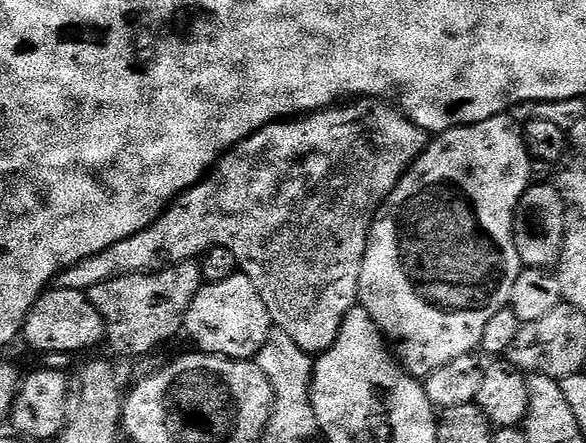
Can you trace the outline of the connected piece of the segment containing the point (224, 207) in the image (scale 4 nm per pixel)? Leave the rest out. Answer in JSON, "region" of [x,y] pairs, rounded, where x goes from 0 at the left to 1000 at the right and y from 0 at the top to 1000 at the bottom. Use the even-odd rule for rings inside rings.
{"region":[[[602,223],[594,233],[577,233],[560,246],[544,246],[538,255],[457,282],[399,327],[363,375],[348,409],[341,409],[338,418],[328,418],[317,436],[309,438],[271,494],[265,494],[265,503],[258,503],[258,512],[196,549],[183,567],[169,567],[169,576],[155,576],[118,607],[106,607],[94,637],[96,650],[150,657],[155,648],[169,648],[169,639],[183,639],[210,621],[265,616],[270,607],[290,607],[294,598],[348,580],[355,562],[387,558],[387,567],[396,567],[401,576],[410,614],[432,632],[442,666],[449,666],[449,684],[456,684],[456,702],[462,711],[468,736],[497,756],[497,765],[503,765],[503,774],[510,774],[510,783],[517,783],[520,797],[546,801],[573,774],[590,711],[611,686],[613,612],[619,603],[619,576],[626,567],[630,524],[638,494],[648,481],[659,449],[671,436],[671,427],[683,413],[684,397],[705,375],[706,363],[734,316],[734,302],[724,300],[713,282],[701,278],[701,269],[695,269],[676,237],[650,223]]]}

